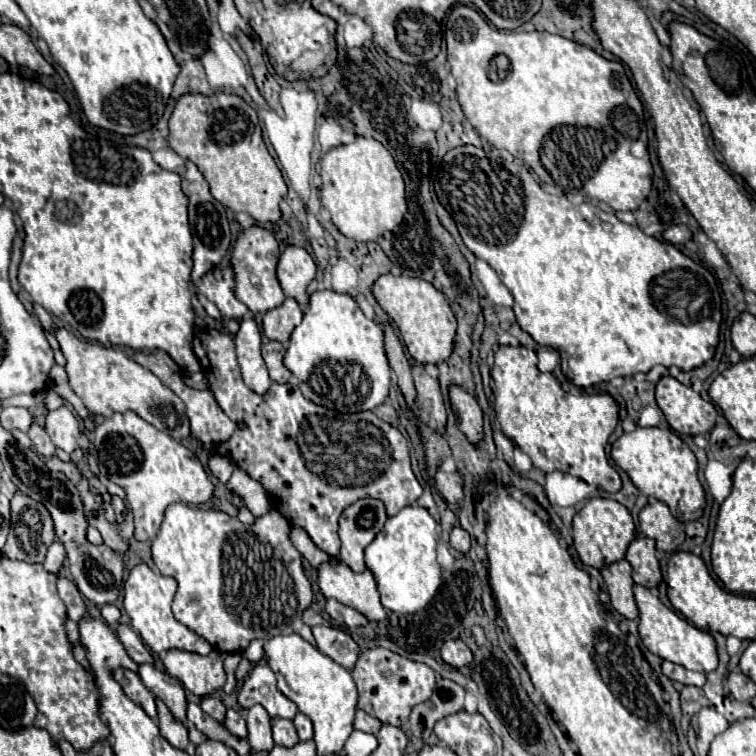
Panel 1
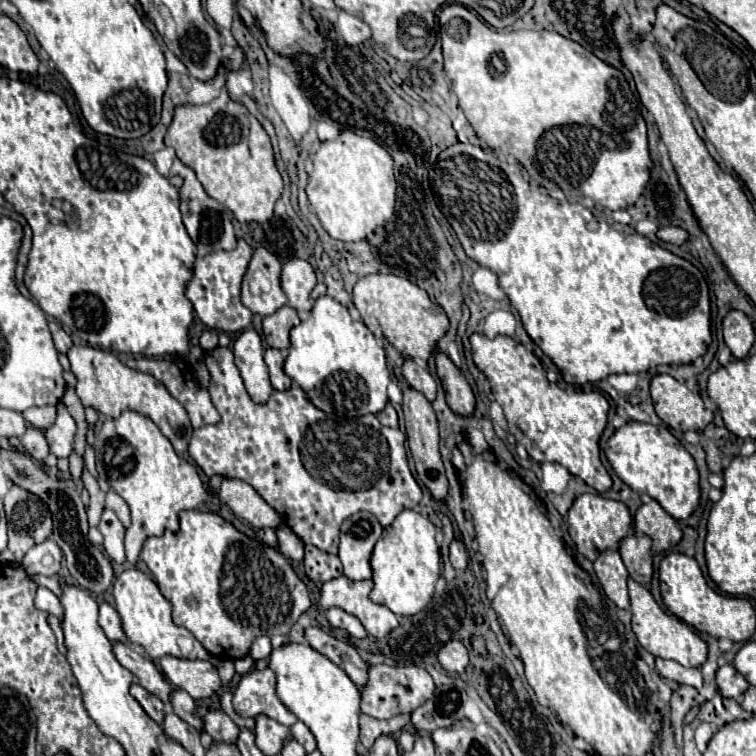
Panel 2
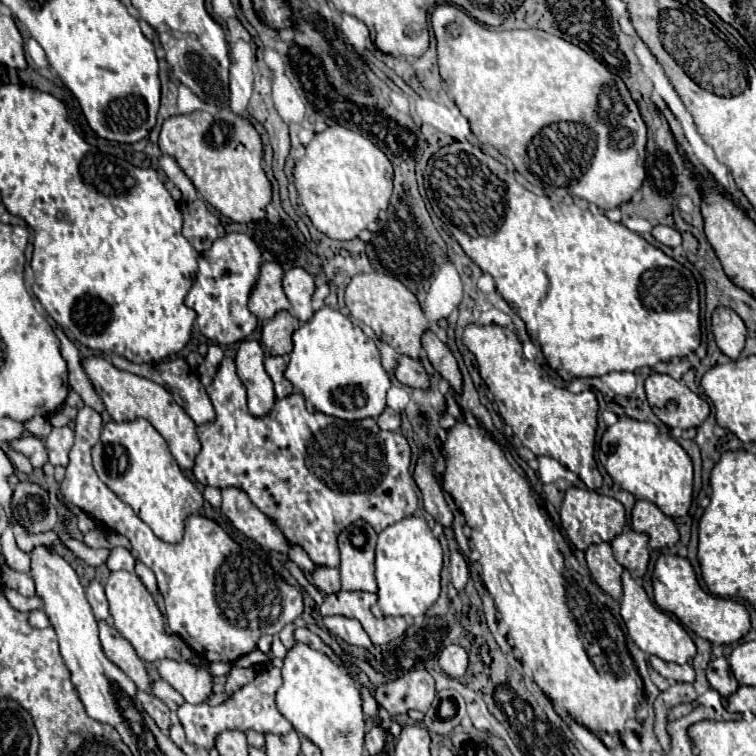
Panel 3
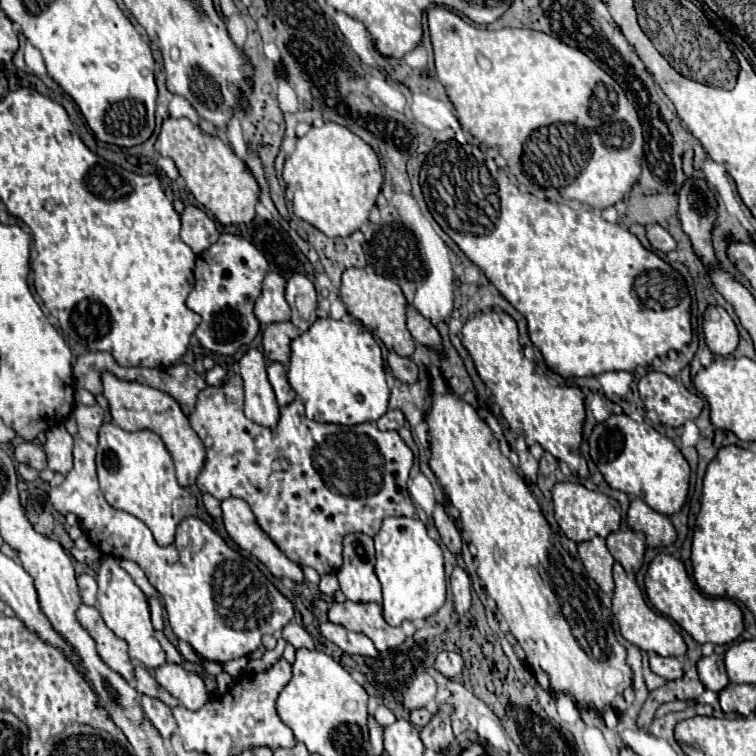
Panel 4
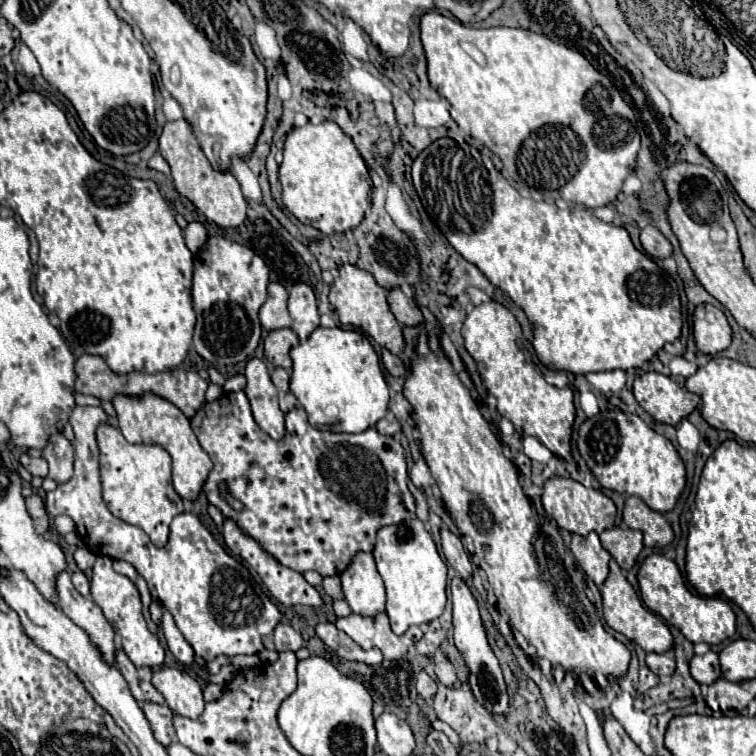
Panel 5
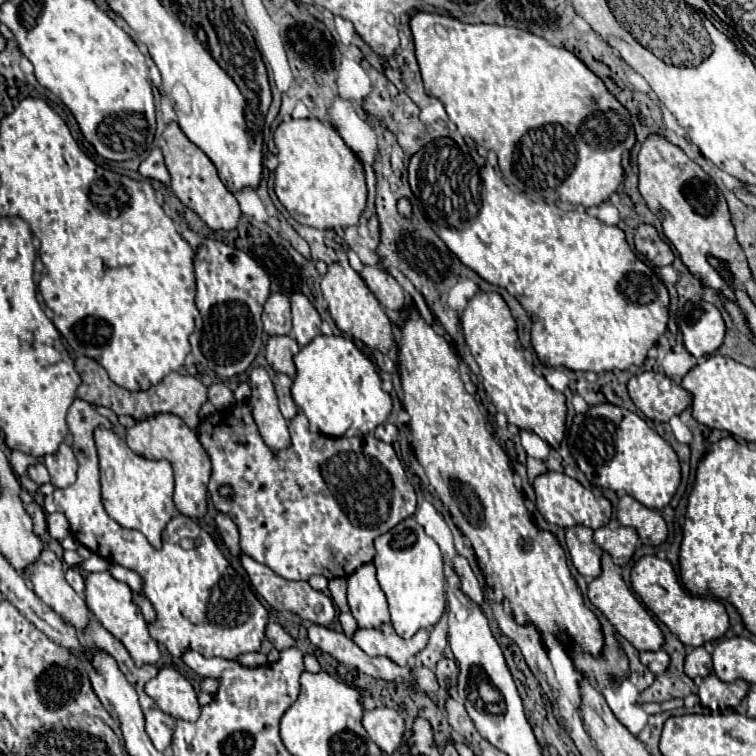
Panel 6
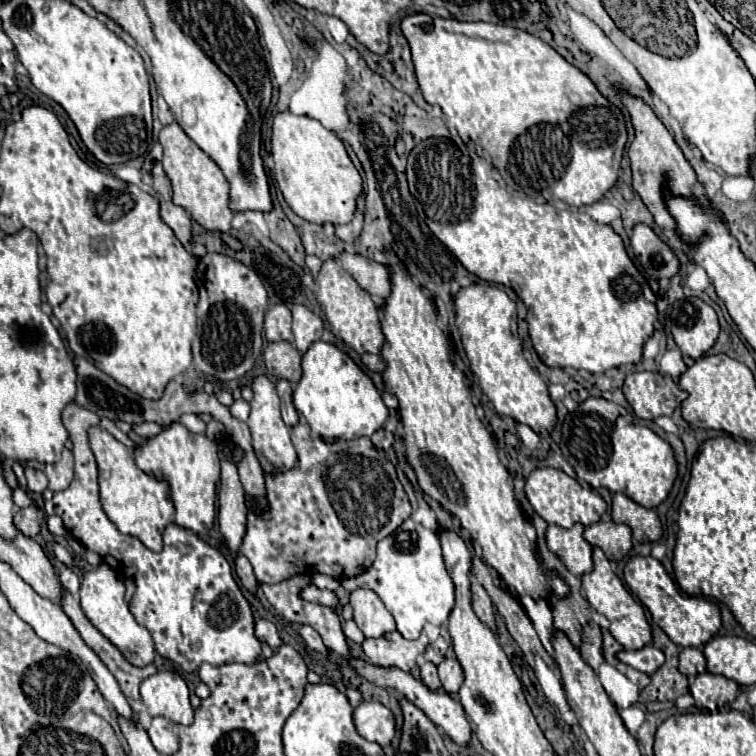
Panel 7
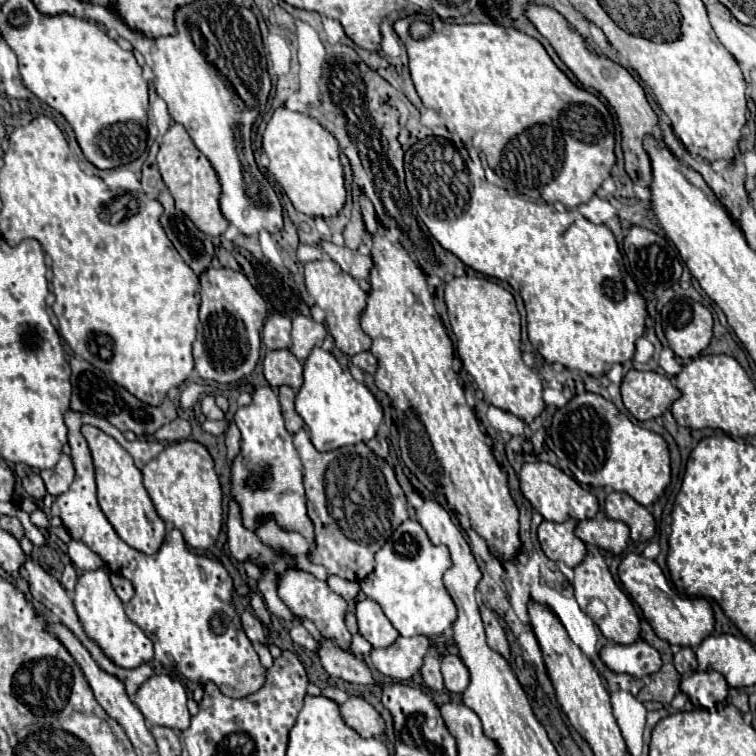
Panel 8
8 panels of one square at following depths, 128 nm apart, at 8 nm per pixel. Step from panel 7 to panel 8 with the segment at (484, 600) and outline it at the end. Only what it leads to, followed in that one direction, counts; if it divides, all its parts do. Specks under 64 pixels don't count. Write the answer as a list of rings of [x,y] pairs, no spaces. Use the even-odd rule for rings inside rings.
[[[480,602],[480,614],[482,614],[482,622],[484,622],[484,628],[486,628],[486,638],[488,638],[488,644],[492,650],[500,652],[504,658],[510,656],[510,648],[508,648],[508,640],[506,640],[506,634],[496,618],[496,614],[486,608],[482,602]]]

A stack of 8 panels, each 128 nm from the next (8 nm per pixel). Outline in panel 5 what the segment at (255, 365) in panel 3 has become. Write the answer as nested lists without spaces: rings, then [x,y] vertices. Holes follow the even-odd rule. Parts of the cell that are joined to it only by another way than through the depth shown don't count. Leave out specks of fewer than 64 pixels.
[[[252,356],[246,364],[244,370],[246,376],[246,396],[250,400],[252,412],[254,412],[254,420],[256,424],[270,434],[274,440],[280,440],[286,432],[284,428],[284,414],[278,408],[278,396],[276,396],[276,388],[268,376],[268,368],[264,364],[264,360]]]

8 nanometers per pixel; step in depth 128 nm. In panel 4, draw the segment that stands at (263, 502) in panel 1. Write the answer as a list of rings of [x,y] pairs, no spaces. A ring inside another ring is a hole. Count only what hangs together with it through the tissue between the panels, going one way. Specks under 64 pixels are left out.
[[[226,498],[222,502],[222,520],[232,536],[232,540],[242,548],[252,552],[274,576],[286,576],[294,582],[302,582],[304,574],[298,564],[288,560],[278,546],[268,538],[268,534],[258,526],[250,506],[240,498]]]

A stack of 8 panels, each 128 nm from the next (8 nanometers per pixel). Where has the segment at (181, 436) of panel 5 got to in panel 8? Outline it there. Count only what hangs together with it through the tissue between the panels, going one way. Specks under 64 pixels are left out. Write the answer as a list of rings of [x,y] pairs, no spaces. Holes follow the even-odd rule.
[[[196,440],[166,446],[144,468],[144,486],[162,520],[172,522],[192,548],[210,548],[222,528],[222,488],[208,448]]]

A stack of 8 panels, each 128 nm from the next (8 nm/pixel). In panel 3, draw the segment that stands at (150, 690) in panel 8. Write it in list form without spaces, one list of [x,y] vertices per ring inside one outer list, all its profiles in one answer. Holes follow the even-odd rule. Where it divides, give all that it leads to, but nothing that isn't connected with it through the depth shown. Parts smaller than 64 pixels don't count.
[[[160,660],[158,674],[176,688],[186,702],[200,704],[208,700],[212,692],[212,672],[208,664],[192,664],[192,662],[178,662],[178,660]]]

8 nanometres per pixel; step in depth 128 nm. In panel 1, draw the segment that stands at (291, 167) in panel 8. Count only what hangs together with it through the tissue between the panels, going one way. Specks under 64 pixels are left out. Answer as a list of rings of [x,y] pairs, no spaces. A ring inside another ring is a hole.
[[[356,138],[352,144],[332,148],[322,158],[322,206],[330,210],[334,226],[344,236],[360,242],[376,242],[384,230],[402,224],[408,210],[406,182],[392,160],[392,154],[376,140]]]

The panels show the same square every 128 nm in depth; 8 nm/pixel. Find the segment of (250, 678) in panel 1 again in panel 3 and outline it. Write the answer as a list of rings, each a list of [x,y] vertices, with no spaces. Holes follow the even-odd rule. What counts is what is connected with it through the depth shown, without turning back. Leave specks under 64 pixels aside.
[[[266,668],[262,672],[258,672],[258,676],[242,686],[240,690],[236,690],[224,704],[220,706],[208,706],[208,702],[202,704],[182,704],[176,712],[178,720],[184,726],[186,738],[188,742],[202,746],[206,750],[210,750],[214,746],[214,738],[220,730],[256,730],[256,732],[272,732],[272,734],[284,734],[292,730],[292,724],[280,714],[276,702],[274,702],[274,694],[282,684],[282,676],[280,676],[280,668]]]

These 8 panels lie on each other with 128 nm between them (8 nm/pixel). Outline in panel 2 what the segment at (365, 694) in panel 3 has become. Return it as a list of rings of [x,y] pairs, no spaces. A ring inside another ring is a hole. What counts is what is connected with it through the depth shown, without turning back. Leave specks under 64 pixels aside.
[[[310,626],[306,628],[306,640],[308,644],[318,650],[320,654],[324,654],[326,658],[330,658],[336,666],[340,666],[354,684],[362,686],[366,684],[366,662],[360,658],[360,654],[356,652],[356,648],[344,640],[338,640],[330,634],[326,634],[322,628]]]

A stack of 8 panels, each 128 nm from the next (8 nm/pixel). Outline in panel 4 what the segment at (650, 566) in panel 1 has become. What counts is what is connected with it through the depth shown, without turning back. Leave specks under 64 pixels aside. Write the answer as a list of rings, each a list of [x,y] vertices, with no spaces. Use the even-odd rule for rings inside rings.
[[[636,530],[612,532],[606,538],[606,546],[608,546],[610,554],[614,556],[616,562],[620,562],[624,566],[628,576],[634,576],[644,564],[644,550],[646,550],[644,540],[646,540],[644,534],[636,532]]]

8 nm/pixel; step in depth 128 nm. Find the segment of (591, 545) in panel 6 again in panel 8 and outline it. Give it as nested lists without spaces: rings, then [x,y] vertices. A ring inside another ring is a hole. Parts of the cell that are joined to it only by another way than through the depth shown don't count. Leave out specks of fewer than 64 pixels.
[[[566,520],[562,524],[542,522],[538,528],[538,542],[544,554],[552,562],[564,562],[570,568],[576,568],[586,556],[586,544],[574,534],[576,520]]]

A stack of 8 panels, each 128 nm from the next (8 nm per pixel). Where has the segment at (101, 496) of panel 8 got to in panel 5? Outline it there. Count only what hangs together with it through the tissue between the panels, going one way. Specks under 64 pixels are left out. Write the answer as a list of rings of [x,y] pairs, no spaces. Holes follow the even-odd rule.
[[[110,424],[96,430],[102,496],[108,510],[134,526],[140,526],[156,546],[166,546],[170,522],[184,512],[184,502],[172,486],[170,454],[160,444],[130,444],[122,432]]]

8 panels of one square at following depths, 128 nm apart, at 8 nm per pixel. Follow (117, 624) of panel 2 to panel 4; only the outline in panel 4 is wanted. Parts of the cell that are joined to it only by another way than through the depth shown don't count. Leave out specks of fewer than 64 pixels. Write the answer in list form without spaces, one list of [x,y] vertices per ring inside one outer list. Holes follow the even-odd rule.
[[[82,574],[78,576],[78,586],[80,586],[80,594],[82,594],[82,602],[86,606],[94,606],[98,600],[98,584],[90,574]]]

